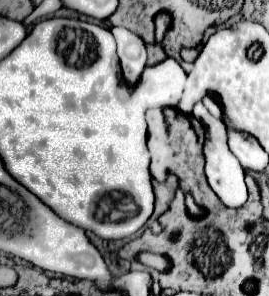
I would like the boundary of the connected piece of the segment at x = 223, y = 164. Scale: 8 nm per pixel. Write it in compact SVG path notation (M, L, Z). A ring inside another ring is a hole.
M199 101L193 105L193 111L191 115L195 119L199 119L203 125L205 125L205 131L207 131L207 139L203 143L203 155L205 155L205 175L207 175L207 181L211 185L211 189L215 191L215 195L227 205L227 207L241 207L245 201L247 201L247 187L245 187L245 171L243 167L239 165L239 161L235 159L235 155L231 153L229 145L227 145L227 133L225 133L225 125L215 119L207 109L205 105Z

